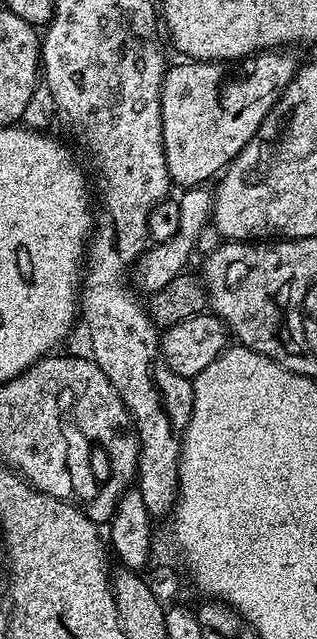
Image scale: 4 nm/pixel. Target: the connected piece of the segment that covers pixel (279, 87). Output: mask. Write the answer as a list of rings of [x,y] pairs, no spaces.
[[[291,50],[254,52],[243,60],[201,60],[198,62],[172,63],[163,76],[163,89],[159,95],[161,130],[165,162],[169,166],[172,185],[186,190],[214,181],[235,159],[235,155],[259,134],[259,127],[275,108],[289,81],[301,67],[301,60]]]

